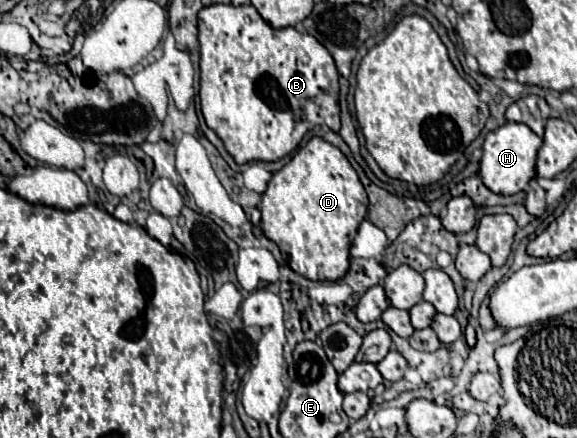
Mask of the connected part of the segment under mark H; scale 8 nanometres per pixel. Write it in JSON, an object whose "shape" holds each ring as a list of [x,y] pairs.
{"shape":[[[505,123],[499,129],[487,133],[483,143],[481,171],[479,171],[485,187],[499,195],[515,195],[523,191],[527,181],[535,175],[535,157],[541,143],[543,143],[541,137],[537,137],[523,123]]]}

